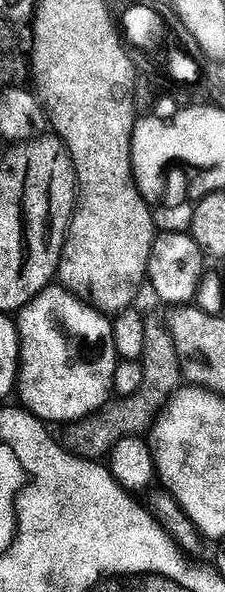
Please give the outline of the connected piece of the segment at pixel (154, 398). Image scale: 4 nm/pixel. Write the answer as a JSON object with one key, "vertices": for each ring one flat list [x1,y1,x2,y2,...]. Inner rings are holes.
{"vertices":[[148,318,145,331,145,349,141,360,145,377,143,385,135,394,114,398,101,410,87,415,83,419,64,426,61,442,68,452,79,459,91,462,104,460,112,448,121,442,125,436,144,436,154,426,158,414,167,406,168,401,182,386,181,366,183,360,173,345,172,335,162,318]]}

